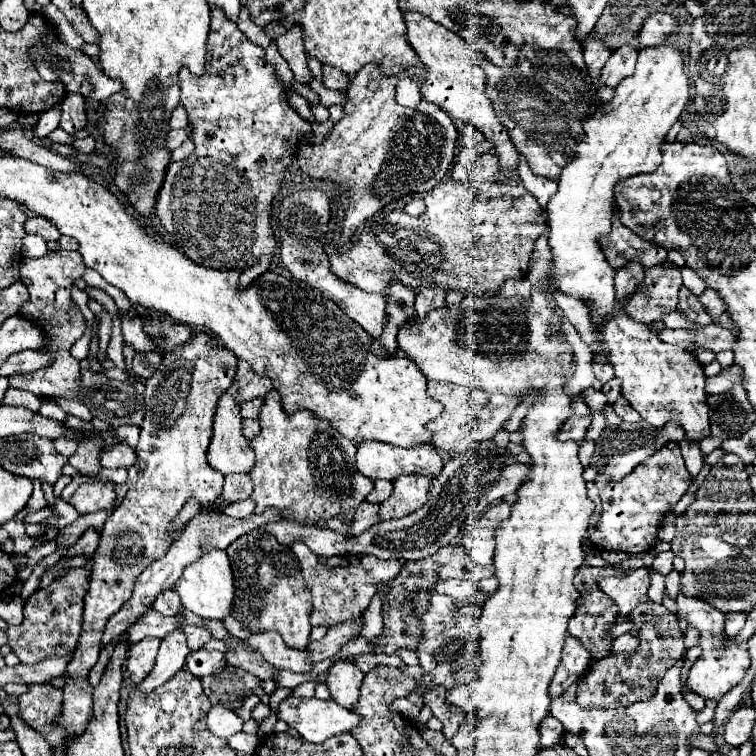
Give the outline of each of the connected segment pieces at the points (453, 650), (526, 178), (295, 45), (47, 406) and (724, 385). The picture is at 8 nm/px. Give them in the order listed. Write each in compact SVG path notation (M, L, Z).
M429 591L429 603L425 613L417 613L415 601L407 601L403 611L407 615L415 615L419 619L421 627L421 639L415 649L415 655L419 657L419 665L425 675L431 677L435 685L443 685L445 689L455 689L457 685L471 685L471 679L475 679L475 671L479 667L479 629L475 623L475 615L479 615L481 605L463 605L461 609L455 607L455 599L449 595L433 593Z
M519 159L519 177L523 179L523 185L529 189L529 193L539 201L539 205L543 209L543 215L547 215L545 207L547 207L551 195L555 195L557 183L545 179L545 177L537 177L523 159Z
M293 25L289 29L285 29L283 35L275 37L275 43L279 47L279 53L283 55L283 59L289 63L291 71L295 73L295 79L301 83L309 83L311 71L307 67L307 59L305 59L305 49L303 49L303 31L299 25Z
M47 399L47 401L43 401L43 405L41 405L41 411L39 413L43 413L45 417L51 417L53 421L59 421L59 423L63 423L65 421L65 417L67 417L67 413L53 401L53 399Z
M733 364L731 367L722 370L719 375L715 377L707 377L707 393L729 393L733 389L733 385L743 385L742 369Z

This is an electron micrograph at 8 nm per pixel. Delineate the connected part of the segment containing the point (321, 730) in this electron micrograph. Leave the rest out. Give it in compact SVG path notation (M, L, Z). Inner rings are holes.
M287 697L279 705L279 719L289 727L295 727L309 743L323 743L333 735L353 731L361 723L361 717L355 711L339 707L333 699L321 701L317 697Z

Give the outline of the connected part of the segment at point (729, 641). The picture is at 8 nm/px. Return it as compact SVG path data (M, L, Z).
M681 591L677 593L675 601L677 601L677 617L683 619L689 627L695 627L699 631L699 647L701 647L701 657L693 663L685 683L691 691L699 693L705 699L719 699L743 679L743 673L751 663L749 653L733 637L725 635L725 613L715 611L711 603L707 603L701 597L687 597Z

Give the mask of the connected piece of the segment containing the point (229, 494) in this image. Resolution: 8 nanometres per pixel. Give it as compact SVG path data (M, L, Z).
M227 475L221 497L225 503L235 503L249 499L251 491L253 491L253 481L249 475Z

